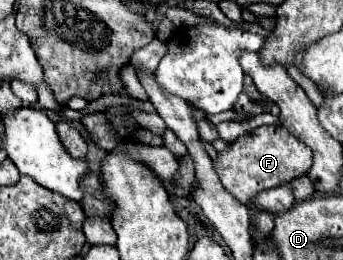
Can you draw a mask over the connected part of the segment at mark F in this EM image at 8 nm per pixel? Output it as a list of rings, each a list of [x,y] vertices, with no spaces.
[[[276,124],[244,132],[234,142],[230,142],[228,150],[218,152],[218,158],[214,162],[214,170],[220,176],[220,182],[226,188],[226,192],[230,192],[236,200],[240,200],[246,206],[252,206],[256,194],[290,182],[302,174],[308,174],[310,166],[312,150],[296,136],[292,136],[288,128]]]

